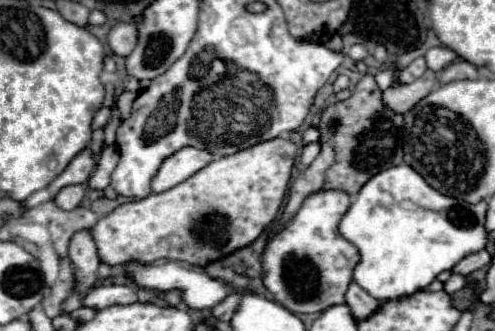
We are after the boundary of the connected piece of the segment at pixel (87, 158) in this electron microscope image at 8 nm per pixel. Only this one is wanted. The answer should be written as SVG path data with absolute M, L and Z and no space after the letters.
M84 149L82 153L78 153L72 163L64 169L64 173L60 173L50 185L48 185L48 191L52 195L52 199L58 195L58 191L66 185L78 185L78 183L86 183L90 173L94 169L94 157L88 149Z

